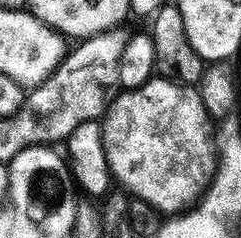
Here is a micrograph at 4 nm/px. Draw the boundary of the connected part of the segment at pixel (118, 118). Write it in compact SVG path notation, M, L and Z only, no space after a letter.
M161 76L152 77L140 88L122 90L114 101L107 106L100 125L102 128L102 139L104 140L104 152L108 156L108 164L110 165L110 173L116 179L117 185L129 191L137 201L148 203L149 206L153 206L155 210L163 215L173 216L193 206L205 194L206 187L209 186L210 179L213 178L216 169L216 138L213 133L210 135L212 119L205 110L204 102L202 102L201 96L194 86L184 86L181 82L173 82L172 79Z

